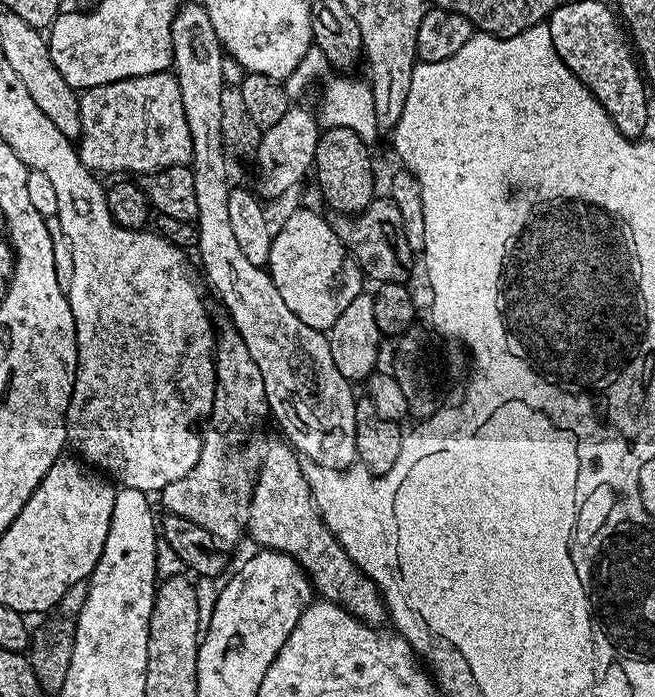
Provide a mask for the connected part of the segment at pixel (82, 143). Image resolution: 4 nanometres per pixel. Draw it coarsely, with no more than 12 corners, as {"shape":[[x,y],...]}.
{"shape":[[171,71],[87,89],[78,153],[93,174],[191,165]]}

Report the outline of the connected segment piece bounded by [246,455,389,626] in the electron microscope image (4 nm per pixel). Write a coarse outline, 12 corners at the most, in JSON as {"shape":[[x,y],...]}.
{"shape":[[295,455],[265,467],[247,535],[365,624],[376,583],[324,525]]}

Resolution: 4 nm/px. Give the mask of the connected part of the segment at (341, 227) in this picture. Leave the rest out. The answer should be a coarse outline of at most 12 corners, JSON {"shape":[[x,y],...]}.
{"shape":[[373,198],[333,215],[342,246],[369,281],[402,284],[414,253],[402,213]]}

